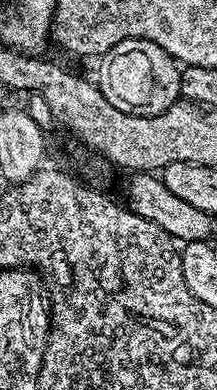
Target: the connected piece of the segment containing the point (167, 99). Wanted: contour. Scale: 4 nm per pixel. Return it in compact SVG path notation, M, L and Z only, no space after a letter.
M123 40L105 53L99 65L101 67L95 75L97 87L110 104L119 108L119 112L155 116L178 101L182 67L167 52L163 52L159 44L151 44L151 40Z

